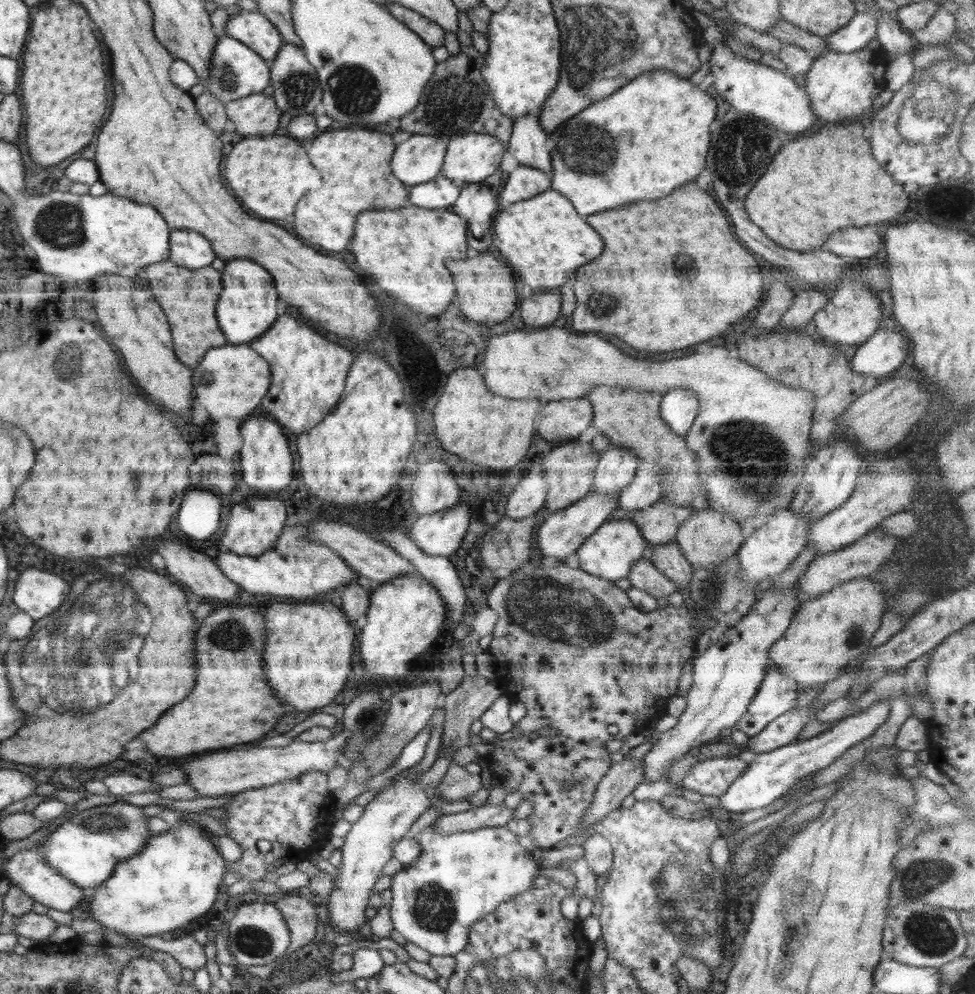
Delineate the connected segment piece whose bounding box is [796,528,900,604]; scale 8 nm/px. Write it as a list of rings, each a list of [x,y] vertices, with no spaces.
[[[876,528],[866,534],[866,536],[862,536],[860,540],[856,540],[854,544],[844,546],[842,550],[830,552],[820,557],[816,556],[810,562],[803,575],[800,576],[800,579],[797,581],[798,583],[796,583],[796,588],[800,590],[800,593],[796,593],[798,602],[802,604],[806,600],[814,600],[820,594],[833,590],[834,587],[844,584],[844,582],[871,578],[877,569],[880,568],[881,564],[889,560],[890,554],[898,543],[900,543],[900,537],[890,536],[890,534],[882,532],[880,528]]]

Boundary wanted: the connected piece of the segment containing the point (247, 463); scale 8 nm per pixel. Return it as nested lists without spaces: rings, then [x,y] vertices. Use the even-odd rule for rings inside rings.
[[[266,415],[248,417],[242,422],[240,434],[242,435],[242,448],[240,450],[240,464],[242,464],[242,478],[250,488],[256,492],[278,493],[288,489],[294,474],[294,458],[288,447],[286,431],[278,423]]]

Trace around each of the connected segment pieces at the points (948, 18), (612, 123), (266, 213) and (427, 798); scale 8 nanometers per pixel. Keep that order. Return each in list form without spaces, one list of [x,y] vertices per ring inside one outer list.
[[[939,8],[922,30],[911,33],[911,35],[917,40],[920,46],[943,46],[955,40],[952,35],[954,31],[954,15],[944,10],[944,8]]]
[[[664,70],[640,74],[614,94],[590,103],[588,108],[584,108],[549,134],[548,144],[552,155],[550,188],[566,196],[583,218],[594,212],[620,208],[642,200],[664,198],[678,186],[692,182],[702,174],[706,166],[706,152],[710,148],[710,124],[714,120],[716,100],[689,79]]]
[[[285,135],[244,138],[236,143],[226,158],[224,176],[236,196],[258,216],[278,220],[294,212],[296,202],[310,190],[320,188],[320,176],[306,156],[306,148]]]
[[[415,774],[411,778],[401,778],[391,783],[377,795],[372,802],[364,806],[364,813],[348,835],[343,838],[341,847],[342,863],[338,866],[338,875],[334,881],[331,894],[325,900],[328,907],[328,915],[332,924],[342,930],[342,933],[356,933],[366,931],[366,908],[369,905],[372,889],[382,875],[382,869],[386,862],[392,858],[392,848],[402,839],[428,808],[437,794],[437,787],[428,791],[422,791],[415,780],[423,774]]]

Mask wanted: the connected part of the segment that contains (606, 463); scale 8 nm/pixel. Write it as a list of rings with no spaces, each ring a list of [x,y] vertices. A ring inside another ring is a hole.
[[[610,446],[600,455],[598,466],[594,469],[592,490],[604,493],[604,496],[619,496],[619,493],[622,492],[622,488],[624,488],[626,484],[630,484],[630,481],[634,478],[639,463],[640,460],[638,460],[636,452],[632,452],[630,448]]]

